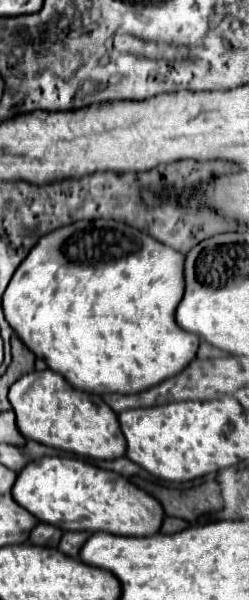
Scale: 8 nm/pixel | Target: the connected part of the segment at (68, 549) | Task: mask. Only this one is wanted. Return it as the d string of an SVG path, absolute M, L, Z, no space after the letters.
M65 531L61 541L59 541L59 551L63 551L65 555L77 559L79 557L79 549L89 539L89 535L91 533L85 533L85 531Z

